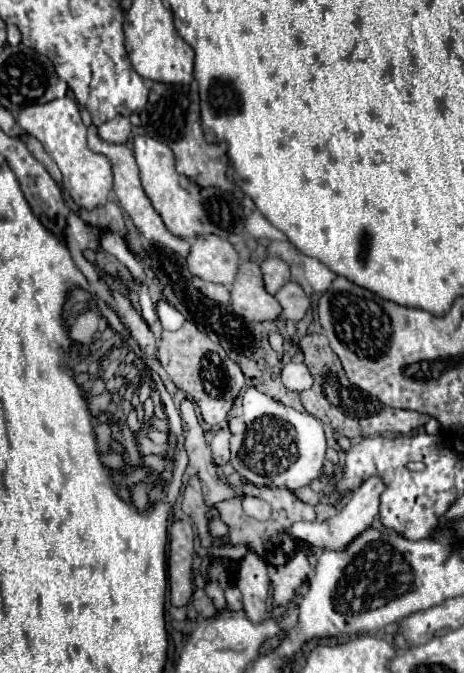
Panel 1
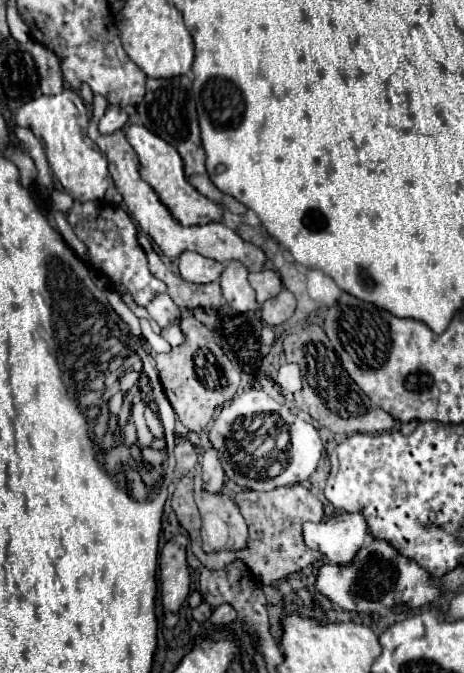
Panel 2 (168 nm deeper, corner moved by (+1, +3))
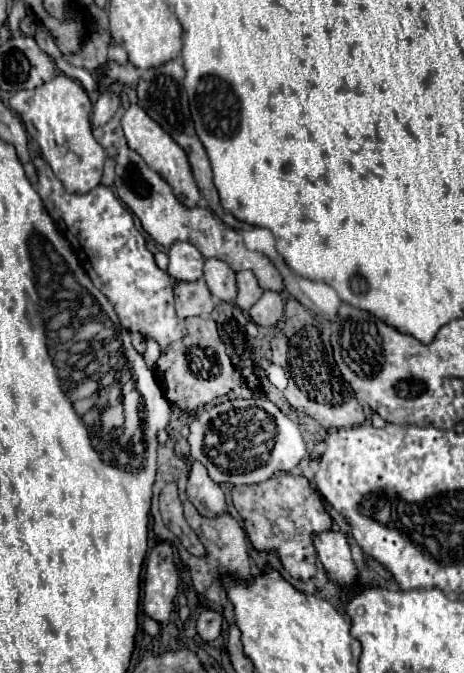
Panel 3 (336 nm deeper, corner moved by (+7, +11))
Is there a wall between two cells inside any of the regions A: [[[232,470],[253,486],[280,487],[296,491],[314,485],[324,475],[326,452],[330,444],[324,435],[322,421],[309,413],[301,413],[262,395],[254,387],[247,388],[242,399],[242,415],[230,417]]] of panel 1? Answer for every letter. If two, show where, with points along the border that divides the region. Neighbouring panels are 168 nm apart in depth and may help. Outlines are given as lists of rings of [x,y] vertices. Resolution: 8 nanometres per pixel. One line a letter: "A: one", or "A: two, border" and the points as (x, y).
A: one

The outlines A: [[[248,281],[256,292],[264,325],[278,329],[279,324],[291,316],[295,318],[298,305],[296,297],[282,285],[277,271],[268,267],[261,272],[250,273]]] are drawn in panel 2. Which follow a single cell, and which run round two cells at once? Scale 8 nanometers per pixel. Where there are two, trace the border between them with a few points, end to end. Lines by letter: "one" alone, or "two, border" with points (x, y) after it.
A: two, border (283, 286), (276, 295), (260, 305)

